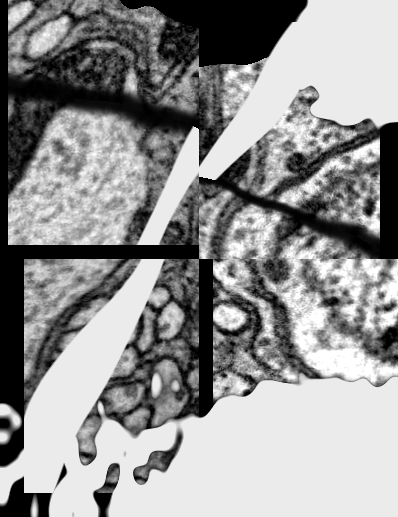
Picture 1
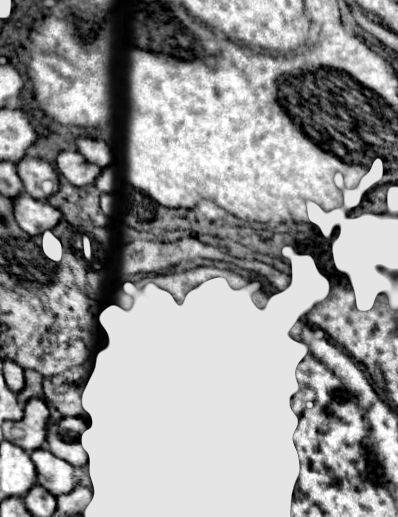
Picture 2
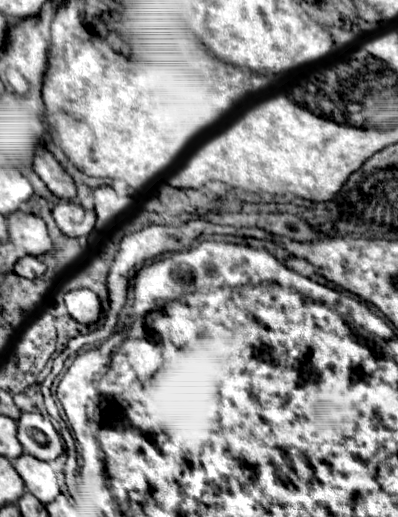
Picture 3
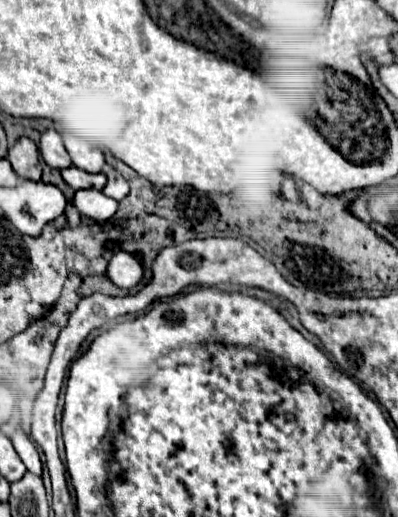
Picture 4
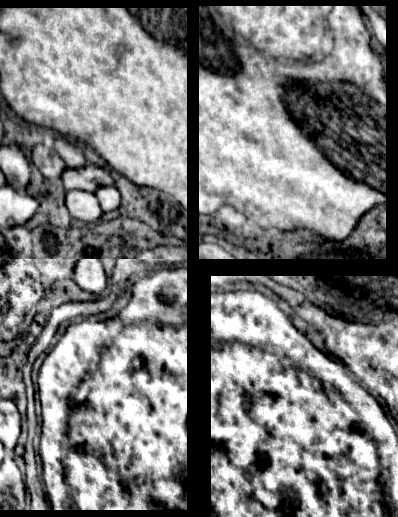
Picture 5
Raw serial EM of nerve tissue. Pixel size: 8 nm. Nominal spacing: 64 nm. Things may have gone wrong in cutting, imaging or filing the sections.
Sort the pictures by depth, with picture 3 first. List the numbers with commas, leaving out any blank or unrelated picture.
3, 2, 5, 1, 4

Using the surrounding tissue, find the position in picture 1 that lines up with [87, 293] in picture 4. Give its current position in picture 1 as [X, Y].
[244, 349]

